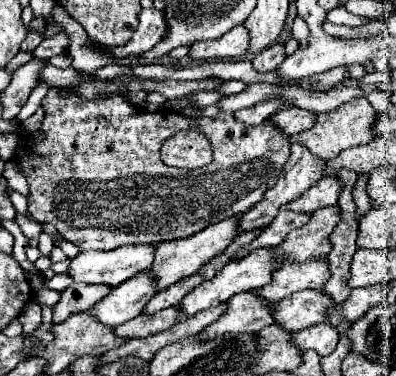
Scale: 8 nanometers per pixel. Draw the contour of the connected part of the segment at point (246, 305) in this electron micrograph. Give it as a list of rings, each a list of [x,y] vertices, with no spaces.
[[[242,292],[234,294],[228,302],[228,310],[212,324],[208,326],[200,338],[210,340],[222,334],[238,334],[238,332],[258,332],[272,324],[274,318],[270,318],[270,310],[274,308],[274,302],[262,302],[258,294],[254,292]]]

